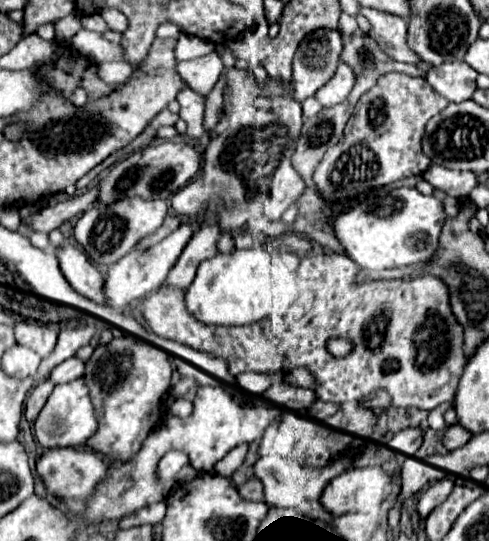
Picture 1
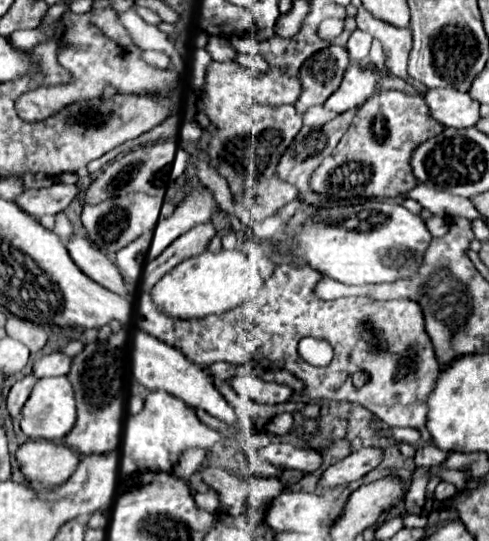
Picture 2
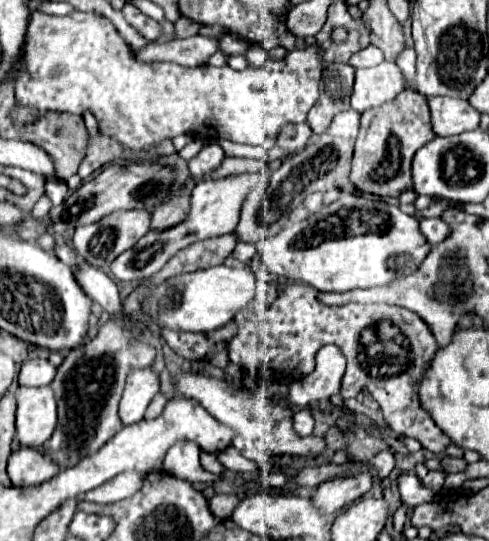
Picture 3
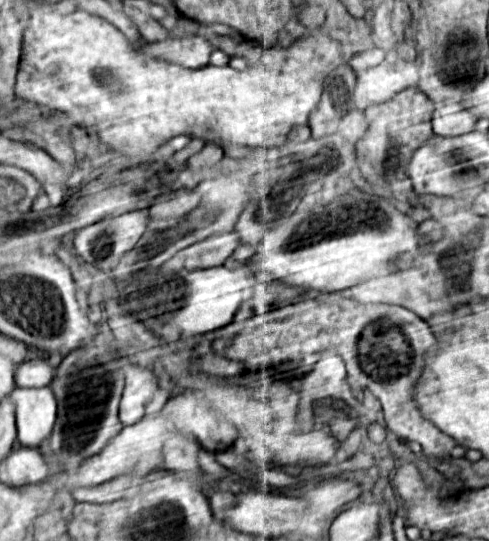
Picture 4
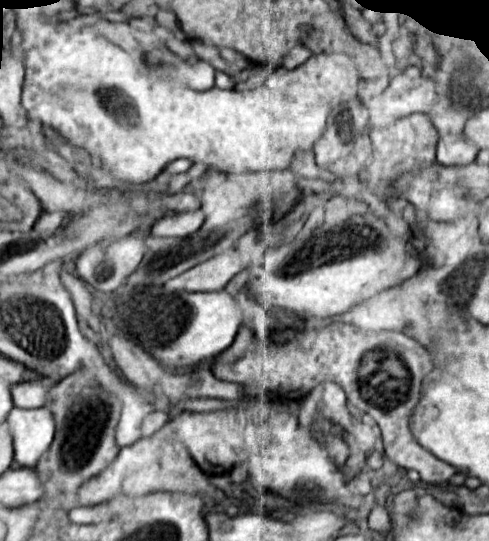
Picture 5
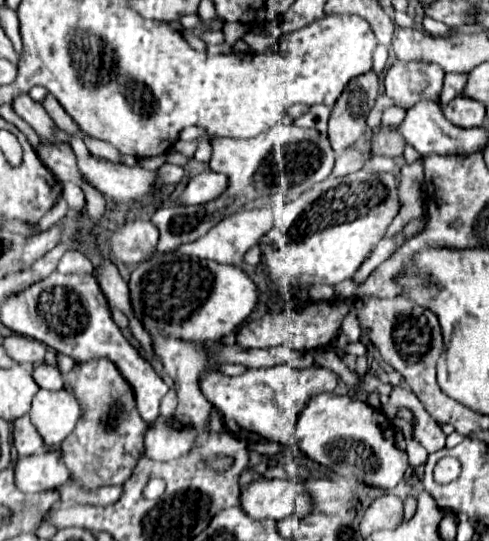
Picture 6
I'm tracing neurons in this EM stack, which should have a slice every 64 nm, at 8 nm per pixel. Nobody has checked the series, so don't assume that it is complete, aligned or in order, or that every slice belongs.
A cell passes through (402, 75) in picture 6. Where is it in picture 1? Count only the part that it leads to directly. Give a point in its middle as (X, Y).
(383, 146)

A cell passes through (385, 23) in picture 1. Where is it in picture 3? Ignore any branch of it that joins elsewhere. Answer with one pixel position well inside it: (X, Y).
(387, 34)

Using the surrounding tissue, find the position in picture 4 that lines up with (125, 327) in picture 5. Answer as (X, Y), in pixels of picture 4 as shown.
(125, 306)

